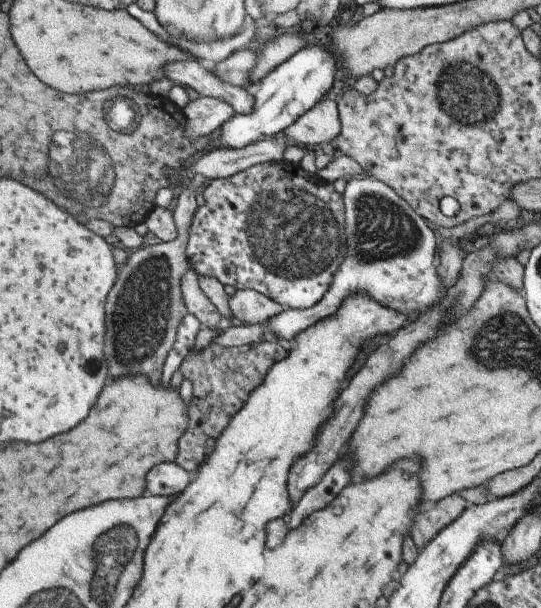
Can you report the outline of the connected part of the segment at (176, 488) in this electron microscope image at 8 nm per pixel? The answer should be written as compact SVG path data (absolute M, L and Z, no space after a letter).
M165 462L151 468L145 477L146 492L153 496L179 495L189 485L189 475L175 462Z

